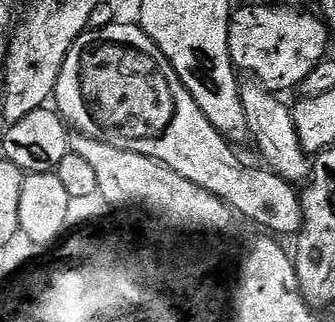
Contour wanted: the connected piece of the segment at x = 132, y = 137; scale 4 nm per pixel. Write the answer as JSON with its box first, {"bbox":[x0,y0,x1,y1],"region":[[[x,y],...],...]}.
{"bbox":[52,23,302,236],"region":[[[115,23],[80,34],[64,59],[52,101],[71,130],[100,143],[108,143],[108,147],[120,147],[156,159],[184,179],[219,197],[235,214],[243,213],[248,220],[263,225],[267,234],[293,236],[302,228],[301,198],[295,186],[269,168],[249,169],[240,163],[237,152],[230,150],[231,142],[208,123],[204,111],[196,107],[192,95],[180,83],[160,47],[137,24]]]}

